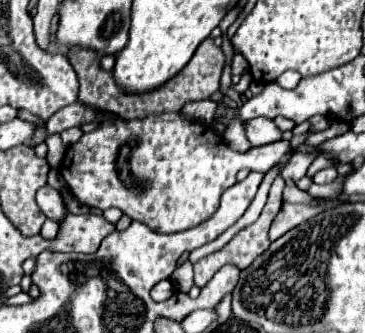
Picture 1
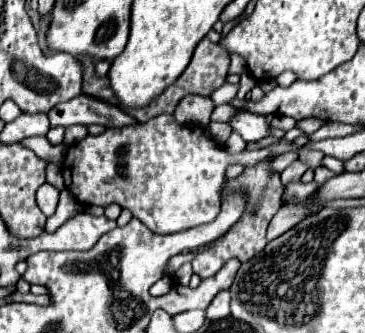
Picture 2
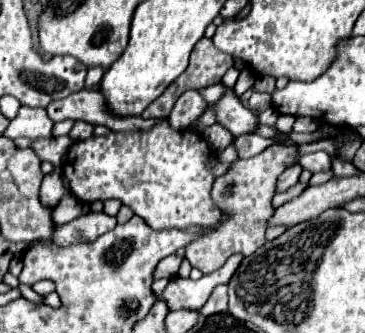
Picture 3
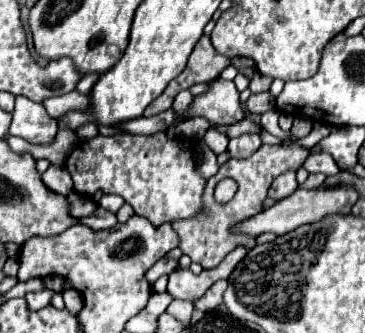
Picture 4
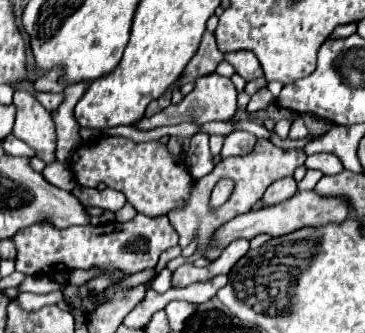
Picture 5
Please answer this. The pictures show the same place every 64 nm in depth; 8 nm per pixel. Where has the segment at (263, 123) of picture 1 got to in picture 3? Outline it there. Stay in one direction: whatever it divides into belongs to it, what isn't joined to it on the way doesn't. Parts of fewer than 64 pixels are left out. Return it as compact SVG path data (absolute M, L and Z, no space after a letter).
M228 90L224 94L224 98L216 104L216 112L218 112L218 122L224 124L234 136L254 134L256 128L260 126L258 116L240 104L234 90Z

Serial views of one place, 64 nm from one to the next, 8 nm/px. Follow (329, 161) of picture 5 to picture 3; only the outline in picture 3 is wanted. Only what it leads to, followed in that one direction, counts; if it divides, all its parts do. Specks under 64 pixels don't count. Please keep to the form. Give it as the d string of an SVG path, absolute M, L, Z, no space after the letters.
M324 151L312 152L306 156L300 156L300 166L310 170L312 173L322 172L322 170L330 170L330 156Z

